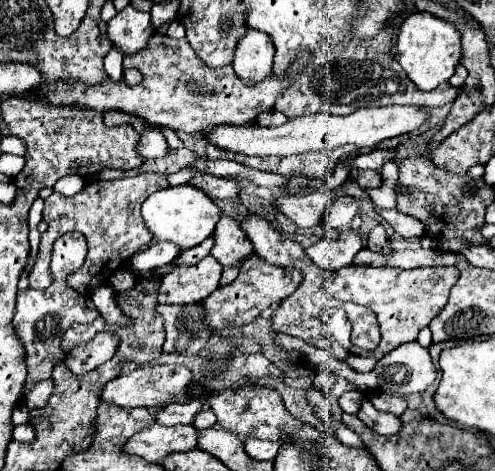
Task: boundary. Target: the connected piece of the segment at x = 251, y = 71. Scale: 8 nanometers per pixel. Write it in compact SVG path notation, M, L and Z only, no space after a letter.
M249 29L237 45L233 69L245 83L261 83L271 75L273 55L275 49L271 39L257 29Z

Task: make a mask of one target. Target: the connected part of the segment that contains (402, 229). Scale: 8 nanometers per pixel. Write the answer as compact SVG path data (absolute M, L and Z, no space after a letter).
M375 207L375 211L377 211L387 223L393 225L395 233L399 233L399 235L405 237L405 239L421 237L421 235L425 233L425 227L423 227L423 223L419 223L419 219L409 217L409 215L403 215L403 213L399 213L397 209L379 209L379 207Z

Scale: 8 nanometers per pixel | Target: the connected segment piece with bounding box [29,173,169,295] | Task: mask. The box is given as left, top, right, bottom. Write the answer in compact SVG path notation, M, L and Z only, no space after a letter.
M141 173L137 177L129 179L117 179L117 181L99 181L93 179L85 183L85 187L75 193L73 197L65 197L61 193L53 193L45 199L43 209L43 221L47 221L47 231L41 235L37 261L29 273L29 287L31 289L45 289L51 283L51 251L57 237L79 231L87 241L87 261L71 275L71 287L79 291L81 295L89 295L99 283L103 283L117 267L127 263L127 259L139 251L143 245L151 241L151 231L147 231L147 225L141 217L141 205L147 195L167 189L169 179L167 175L159 173Z

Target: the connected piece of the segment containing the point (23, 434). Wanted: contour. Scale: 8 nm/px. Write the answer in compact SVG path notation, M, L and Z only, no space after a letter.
M17 425L13 429L13 439L15 441L33 441L33 437L35 437L35 431L33 431L31 425Z

